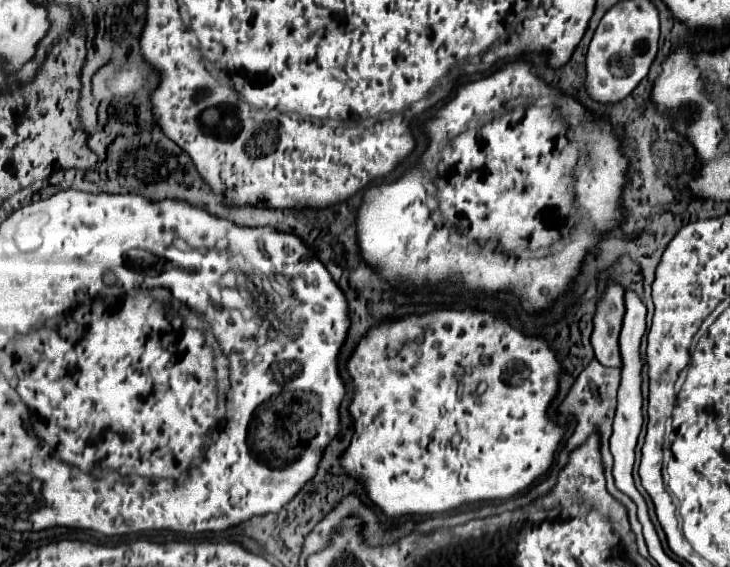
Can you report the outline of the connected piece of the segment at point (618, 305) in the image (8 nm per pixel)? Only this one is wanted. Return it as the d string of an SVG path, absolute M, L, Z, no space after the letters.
M617 281L607 283L605 293L599 299L597 311L593 317L591 345L593 345L597 361L605 367L619 367L617 339L619 339L621 319L625 313L623 293L625 293L625 289Z

